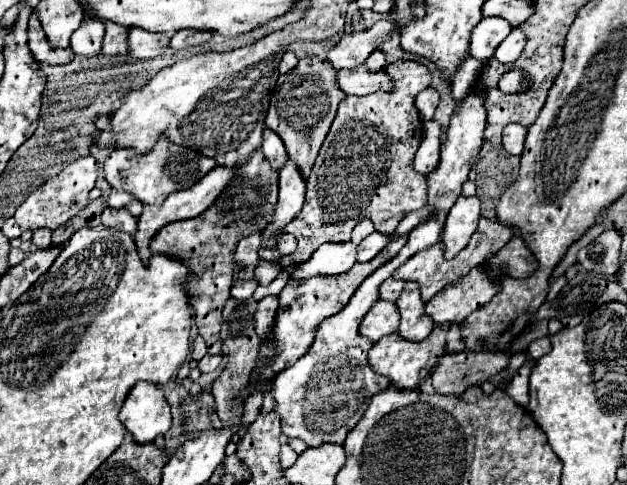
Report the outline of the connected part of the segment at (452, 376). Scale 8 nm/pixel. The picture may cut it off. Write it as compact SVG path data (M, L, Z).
M461 351L455 355L443 355L431 379L435 393L461 397L469 387L481 387L481 383L501 373L507 365L509 355L505 351Z

